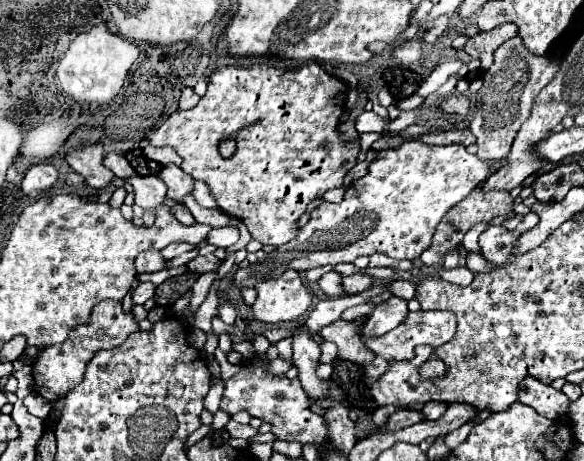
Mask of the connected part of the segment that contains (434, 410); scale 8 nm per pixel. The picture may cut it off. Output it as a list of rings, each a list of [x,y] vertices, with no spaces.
[[[427,402],[427,406],[423,406],[423,414],[425,420],[437,420],[445,414],[447,406],[443,406],[443,402]]]

